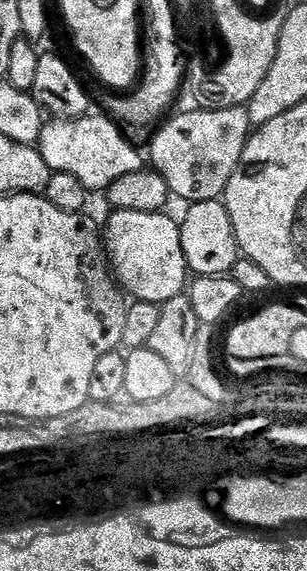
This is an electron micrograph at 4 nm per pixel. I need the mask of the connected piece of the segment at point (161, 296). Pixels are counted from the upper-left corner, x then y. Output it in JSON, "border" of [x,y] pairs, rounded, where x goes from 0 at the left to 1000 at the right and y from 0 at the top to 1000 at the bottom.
{"border":[[[365,368],[358,375],[362,378],[349,384],[349,398],[342,391],[342,438],[355,466],[391,504],[430,525],[521,534],[564,520],[599,515],[616,496],[616,476],[603,457],[603,436],[590,436],[583,391],[557,385],[531,370],[433,373],[430,370]]]}

